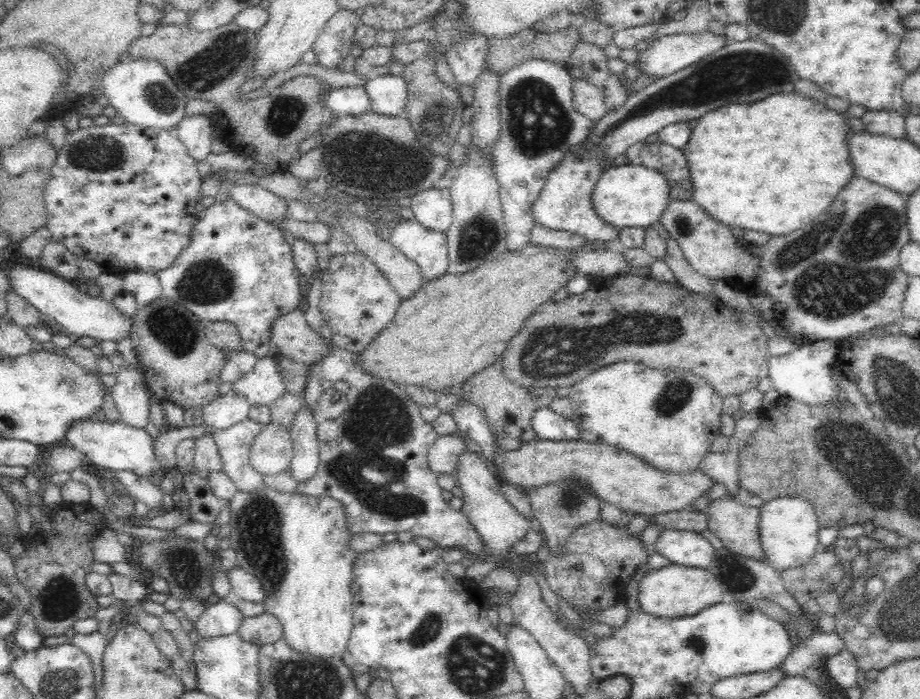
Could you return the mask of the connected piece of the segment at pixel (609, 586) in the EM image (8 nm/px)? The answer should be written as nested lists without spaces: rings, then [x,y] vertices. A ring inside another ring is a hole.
[[[598,518],[576,528],[566,542],[566,550],[563,555],[558,557],[558,555],[550,554],[543,572],[550,588],[557,594],[558,598],[568,600],[568,603],[578,613],[589,609],[602,611],[620,603],[622,592],[626,590],[630,576],[636,572],[638,566],[645,566],[646,560],[648,560],[648,553],[646,553],[639,538],[633,538],[633,536],[627,534],[624,521],[623,526],[620,526],[620,528],[612,528],[608,524],[602,524],[602,520]]]

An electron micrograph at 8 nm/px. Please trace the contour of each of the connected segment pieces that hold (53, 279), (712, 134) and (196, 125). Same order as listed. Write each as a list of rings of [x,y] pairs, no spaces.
[[[14,266],[7,272],[10,291],[18,294],[24,301],[34,306],[45,319],[58,323],[64,333],[73,339],[91,336],[100,340],[120,340],[122,336],[130,336],[132,319],[120,315],[112,302],[102,300],[102,297],[92,297],[84,289],[74,286],[68,279],[61,278],[48,270],[34,270]]]
[[[795,91],[766,96],[766,98],[753,103],[729,104],[706,112],[706,115],[698,119],[698,124],[692,130],[688,144],[682,148],[682,153],[684,153],[686,163],[688,163],[691,182],[692,194],[690,199],[702,207],[702,211],[712,219],[724,224],[724,226],[728,226],[730,229],[739,228],[744,231],[762,232],[773,237],[785,235],[805,227],[832,204],[834,197],[854,176],[853,166],[850,163],[848,151],[846,151],[846,136],[851,132],[851,128],[844,122],[845,116],[846,114],[838,114],[838,112],[828,109],[821,103],[817,103],[806,96],[798,95]]]
[[[204,114],[186,116],[173,130],[177,138],[188,149],[190,156],[194,157],[194,160],[205,160],[206,156],[213,151],[211,149],[214,140],[212,120]]]

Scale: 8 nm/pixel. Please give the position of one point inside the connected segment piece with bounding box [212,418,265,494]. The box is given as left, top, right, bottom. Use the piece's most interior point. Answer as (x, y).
(234, 443)

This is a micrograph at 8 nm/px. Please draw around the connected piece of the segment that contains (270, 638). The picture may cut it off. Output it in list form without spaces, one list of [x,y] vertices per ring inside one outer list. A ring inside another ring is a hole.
[[[265,613],[244,618],[236,633],[244,640],[252,641],[261,647],[282,639],[282,626],[274,619],[274,616]]]

